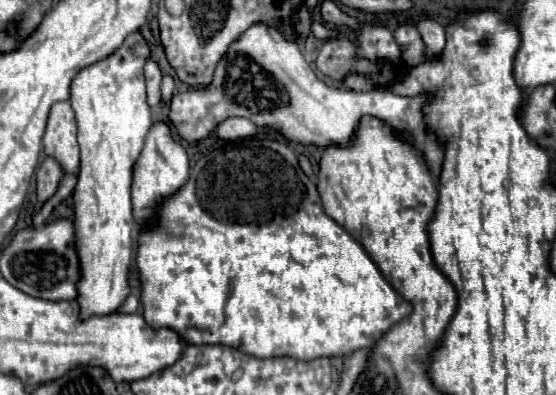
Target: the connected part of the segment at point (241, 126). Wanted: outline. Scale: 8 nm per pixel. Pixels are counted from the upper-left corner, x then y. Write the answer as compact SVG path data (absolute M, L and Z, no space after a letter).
M228 118L216 128L216 136L222 140L240 140L240 138L254 136L256 132L258 132L256 124L252 124L252 120L244 120L244 118Z

